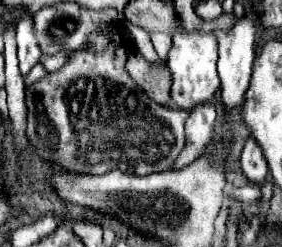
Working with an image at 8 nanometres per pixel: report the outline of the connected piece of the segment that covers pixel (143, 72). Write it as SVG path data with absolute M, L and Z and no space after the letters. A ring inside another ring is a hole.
M131 54L131 60L127 60L127 72L131 72L131 78L137 80L137 84L153 96L155 102L167 106L169 104L169 76L167 76L167 66L163 68L153 68L141 54Z

